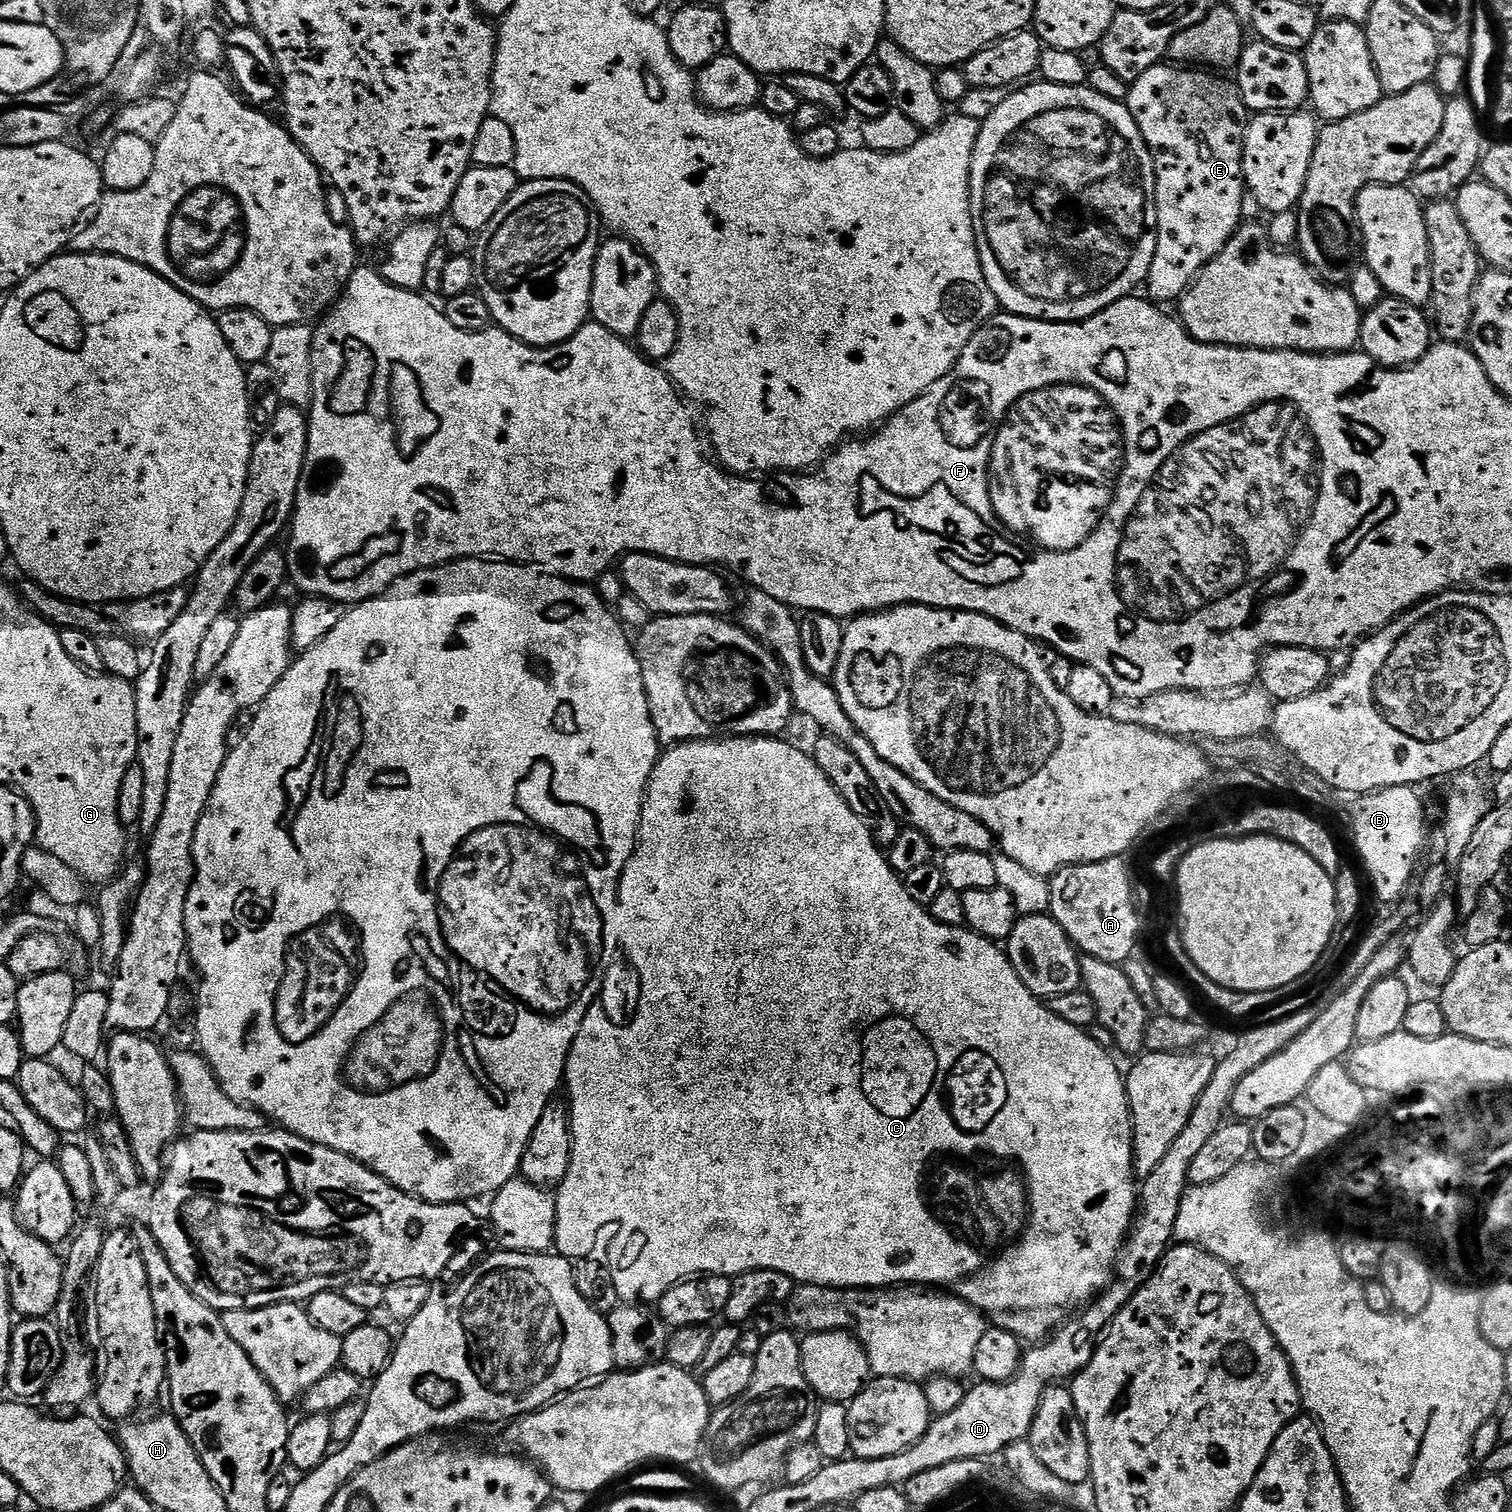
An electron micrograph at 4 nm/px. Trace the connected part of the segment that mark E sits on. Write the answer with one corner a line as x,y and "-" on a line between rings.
1161,62
1150,66
1146,74
1131,81
1126,101
1130,114
1146,142
1152,155
1152,165
1156,175
1156,253
1150,262
1148,279
1146,281
1147,299
1157,306
1168,306
1168,303
1179,301
1180,297
1192,287
1201,270
1226,246
1226,242
1242,223
1240,215
1244,212
1244,196
1246,200
1246,185
1244,182
1244,129
1250,119
1248,107
1240,97
1240,90
1231,79
1223,80
1223,75
1213,74
1208,70
1197,70
1192,66
1173,66
1168,62

